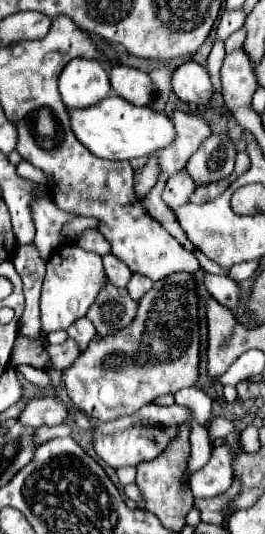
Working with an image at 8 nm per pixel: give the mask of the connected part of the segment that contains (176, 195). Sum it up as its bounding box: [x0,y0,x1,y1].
[162,168,196,210]

